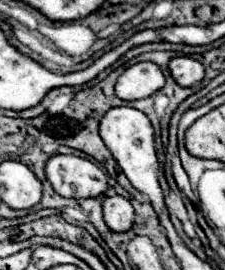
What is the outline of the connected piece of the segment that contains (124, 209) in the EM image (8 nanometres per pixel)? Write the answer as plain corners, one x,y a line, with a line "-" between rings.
121,195
105,197
103,217
111,231
129,231
133,225
133,205

